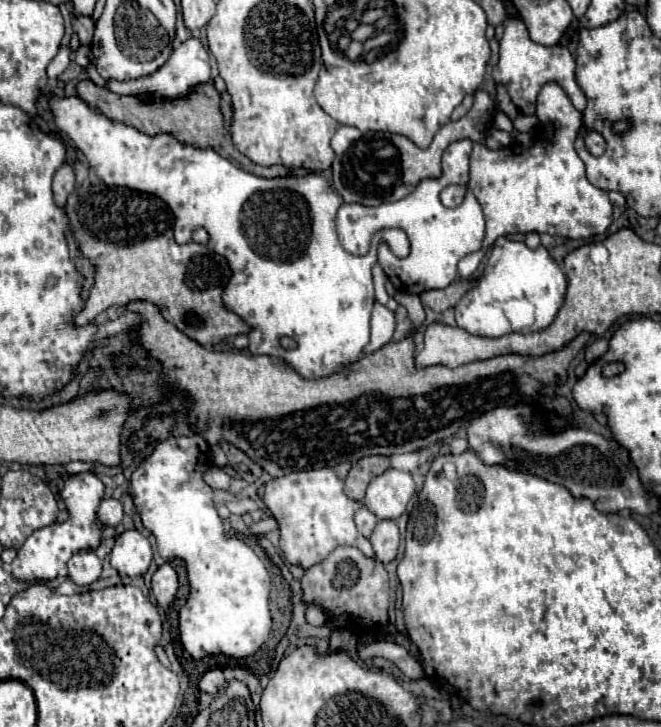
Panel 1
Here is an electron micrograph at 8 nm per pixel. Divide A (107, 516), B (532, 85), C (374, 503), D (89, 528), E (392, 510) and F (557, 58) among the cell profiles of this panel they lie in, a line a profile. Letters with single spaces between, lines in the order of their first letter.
A
B F
C E
D

